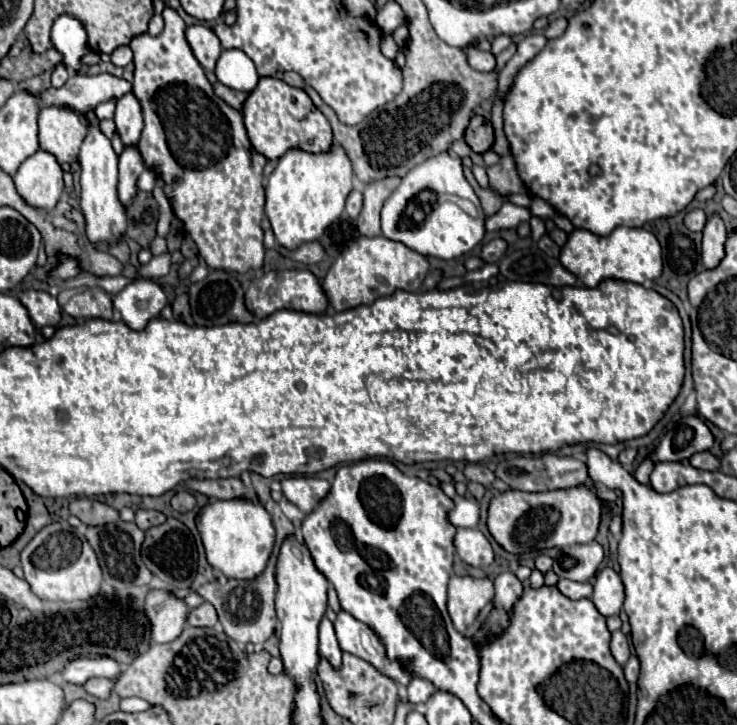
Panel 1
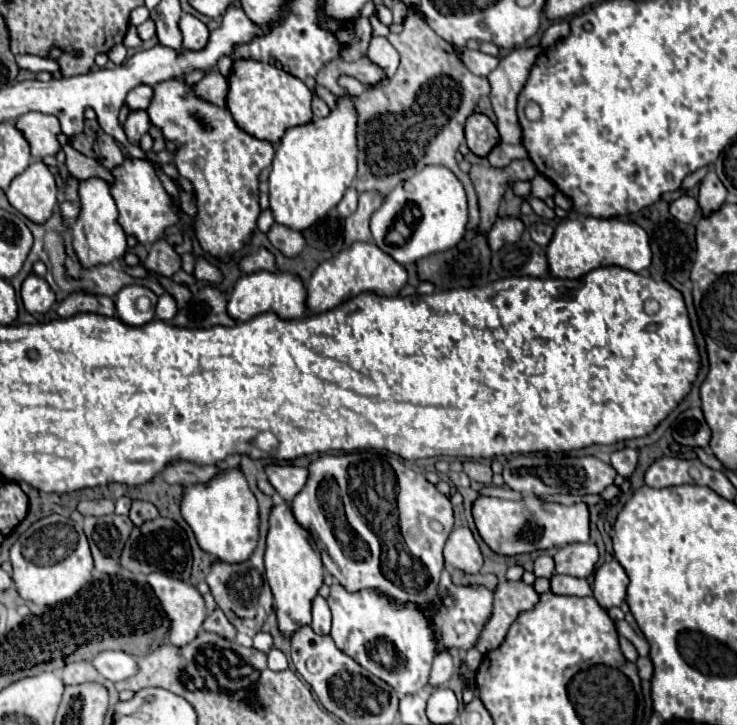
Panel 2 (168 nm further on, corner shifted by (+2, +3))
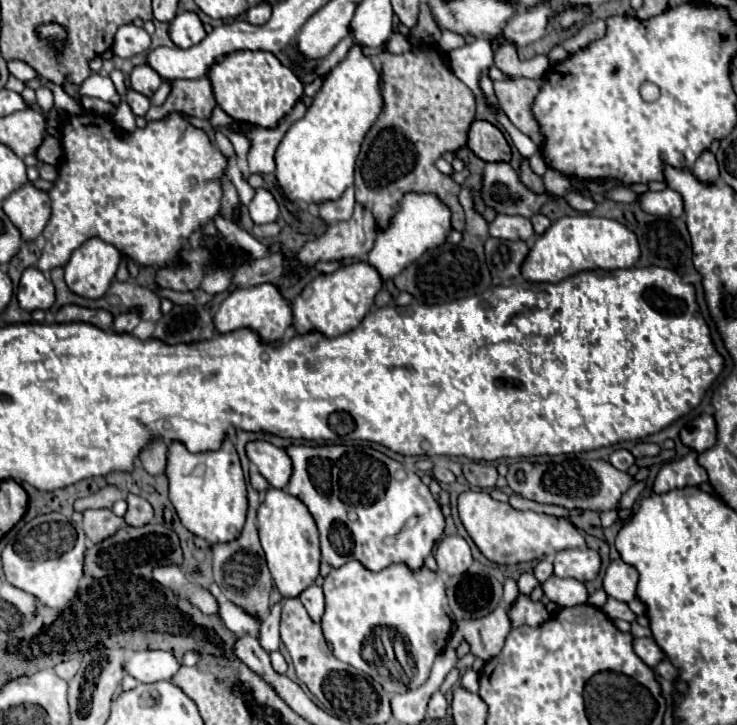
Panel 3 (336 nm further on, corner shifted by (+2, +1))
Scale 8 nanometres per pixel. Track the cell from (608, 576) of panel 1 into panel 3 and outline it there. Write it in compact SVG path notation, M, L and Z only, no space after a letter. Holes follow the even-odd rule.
M622 559L610 563L604 575L604 591L608 595L628 603L636 597L636 585L638 585L638 571L632 565L624 563Z

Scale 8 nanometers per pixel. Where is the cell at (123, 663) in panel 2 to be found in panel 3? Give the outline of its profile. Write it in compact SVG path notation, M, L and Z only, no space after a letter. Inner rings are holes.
M136 651L128 655L124 665L126 673L142 683L170 681L180 667L180 661L168 651Z

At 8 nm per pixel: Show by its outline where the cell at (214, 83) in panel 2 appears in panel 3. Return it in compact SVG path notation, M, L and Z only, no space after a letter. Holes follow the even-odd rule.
M208 77L202 79L176 79L176 81L168 81L170 95L166 99L164 105L160 107L150 107L144 115L146 121L156 121L162 119L164 115L172 113L172 111L182 111L188 113L192 117L198 119L208 119L216 99L212 93L212 85L208 81Z

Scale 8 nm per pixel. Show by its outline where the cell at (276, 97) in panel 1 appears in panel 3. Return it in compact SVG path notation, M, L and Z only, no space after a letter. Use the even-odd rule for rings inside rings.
M234 51L232 55L224 55L220 63L214 63L208 69L208 79L212 83L212 91L216 95L216 103L236 121L250 121L258 127L276 127L278 121L296 105L296 101L302 97L304 85L302 81L294 75L294 71L278 61L276 55L268 51Z

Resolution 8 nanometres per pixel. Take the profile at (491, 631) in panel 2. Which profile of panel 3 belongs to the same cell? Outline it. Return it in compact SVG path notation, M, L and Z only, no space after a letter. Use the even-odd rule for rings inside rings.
M520 595L518 601L514 603L514 607L510 609L510 619L514 627L520 625L542 625L544 621L550 619L550 613L546 611L546 607L542 603L534 603L530 597Z

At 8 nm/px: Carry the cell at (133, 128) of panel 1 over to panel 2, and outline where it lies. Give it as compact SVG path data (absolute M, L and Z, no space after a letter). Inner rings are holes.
M138 85L134 87L128 97L126 97L126 107L132 111L132 109L146 109L148 103L152 99L152 87L148 85Z

